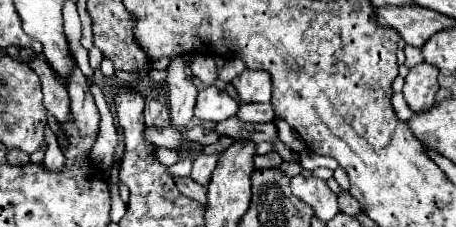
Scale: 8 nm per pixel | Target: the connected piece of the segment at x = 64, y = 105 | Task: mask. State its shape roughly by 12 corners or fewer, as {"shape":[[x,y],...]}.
{"shape":[[40,57],[30,67],[42,81],[44,107],[58,123],[70,121],[62,79]]}

